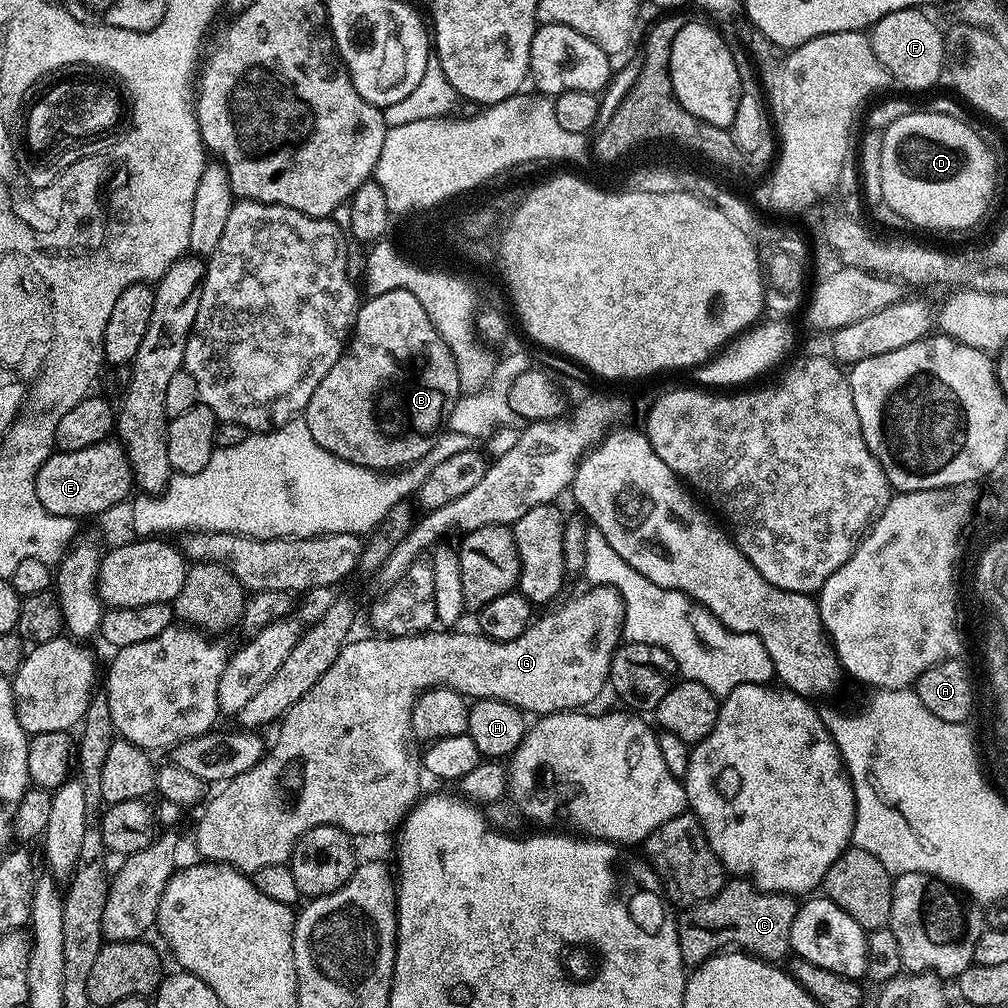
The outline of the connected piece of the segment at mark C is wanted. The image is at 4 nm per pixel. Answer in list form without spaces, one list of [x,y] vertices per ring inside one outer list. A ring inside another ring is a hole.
[[[732,878],[725,883],[724,889],[714,898],[701,904],[691,905],[679,913],[676,929],[678,946],[682,950],[685,965],[699,966],[703,960],[711,960],[716,953],[728,949],[743,950],[749,957],[759,958],[765,962],[780,962],[790,952],[790,926],[794,926],[794,914],[798,907],[795,895],[786,892],[763,892],[747,878]]]

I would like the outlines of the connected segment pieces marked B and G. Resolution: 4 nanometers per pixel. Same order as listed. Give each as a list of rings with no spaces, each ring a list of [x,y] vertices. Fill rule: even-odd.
[[[390,290],[390,294],[368,296],[365,301],[365,304],[363,301],[356,309],[356,322],[352,326],[351,336],[343,354],[338,358],[338,362],[334,362],[334,366],[330,366],[330,374],[326,374],[326,378],[322,378],[322,382],[318,382],[318,390],[314,390],[314,394],[310,394],[310,402],[305,406],[302,418],[306,422],[306,426],[310,426],[310,434],[314,434],[314,442],[318,442],[318,446],[330,450],[330,454],[334,454],[346,462],[354,462],[363,468],[371,468],[374,472],[388,474],[393,470],[401,470],[415,464],[427,454],[432,448],[433,441],[440,435],[446,421],[451,417],[456,401],[462,395],[462,389],[458,366],[454,360],[454,354],[450,352],[450,346],[446,346],[446,342],[442,342],[438,330],[434,330],[434,326],[426,314],[426,310],[422,310],[422,302],[418,302],[418,298],[414,298],[414,294],[410,294],[406,290]]]
[[[592,586],[587,589],[589,592],[584,592],[581,596],[576,596],[573,600],[568,600],[565,602],[561,608],[553,607],[551,610],[553,612],[548,612],[544,617],[533,619],[532,623],[528,625],[528,628],[524,631],[521,636],[514,638],[510,642],[502,642],[501,640],[491,640],[489,636],[481,634],[479,631],[473,630],[473,632],[456,632],[460,630],[429,630],[419,636],[389,636],[387,638],[376,638],[380,640],[356,640],[353,639],[351,642],[344,645],[344,649],[338,654],[338,658],[334,658],[334,666],[330,666],[330,670],[326,670],[326,674],[322,674],[322,678],[318,678],[318,682],[314,682],[314,686],[310,686],[308,693],[303,696],[298,702],[294,702],[294,706],[283,716],[279,721],[278,729],[280,728],[280,733],[276,736],[276,741],[271,741],[270,747],[267,749],[264,759],[259,760],[256,765],[250,770],[246,770],[246,774],[238,774],[234,779],[227,781],[223,785],[224,788],[212,801],[209,799],[207,803],[203,805],[204,817],[200,820],[200,825],[196,828],[196,848],[205,856],[203,858],[208,862],[215,862],[217,864],[229,864],[231,868],[235,868],[238,872],[243,872],[245,874],[254,874],[258,870],[262,870],[262,866],[274,866],[275,864],[288,864],[292,851],[295,850],[297,842],[299,842],[300,837],[306,835],[310,830],[314,830],[318,826],[323,824],[329,824],[335,828],[342,829],[343,832],[347,832],[349,836],[353,838],[359,838],[359,836],[380,836],[383,832],[388,832],[391,830],[399,829],[400,825],[403,823],[405,816],[408,815],[408,809],[412,807],[413,804],[417,803],[418,797],[421,795],[420,792],[420,776],[422,777],[422,760],[412,749],[412,744],[414,745],[414,737],[412,735],[412,706],[416,701],[418,693],[422,692],[424,689],[435,686],[447,686],[449,688],[456,689],[457,692],[463,694],[468,698],[475,698],[476,700],[501,700],[507,704],[514,705],[515,708],[519,708],[521,712],[525,714],[531,714],[531,712],[536,712],[535,714],[547,714],[549,712],[570,712],[573,710],[584,710],[589,707],[588,703],[599,694],[603,688],[606,688],[608,684],[608,671],[612,665],[612,655],[616,652],[618,645],[622,640],[622,625],[624,623],[624,603],[620,601],[620,595],[613,591],[612,588],[605,588],[603,586]]]

